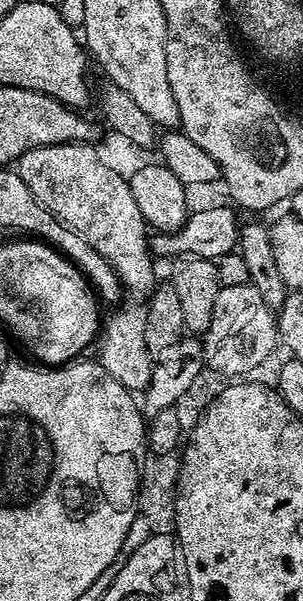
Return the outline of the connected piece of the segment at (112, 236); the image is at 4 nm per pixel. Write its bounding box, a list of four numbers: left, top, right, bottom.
[17,143,157,393]

